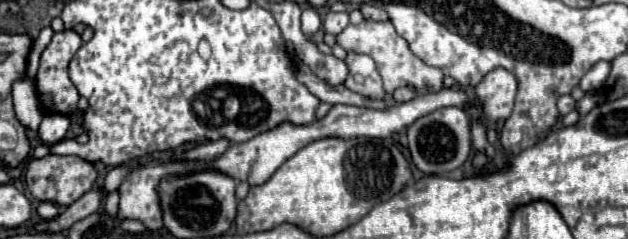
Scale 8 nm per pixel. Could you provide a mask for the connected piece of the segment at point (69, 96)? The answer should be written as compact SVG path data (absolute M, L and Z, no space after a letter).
M65 30L61 34L53 34L51 44L41 54L41 64L37 72L37 96L43 114L65 114L71 116L77 110L77 88L71 84L71 78L67 76L67 64L75 56L75 52L81 48L81 36L73 30Z

